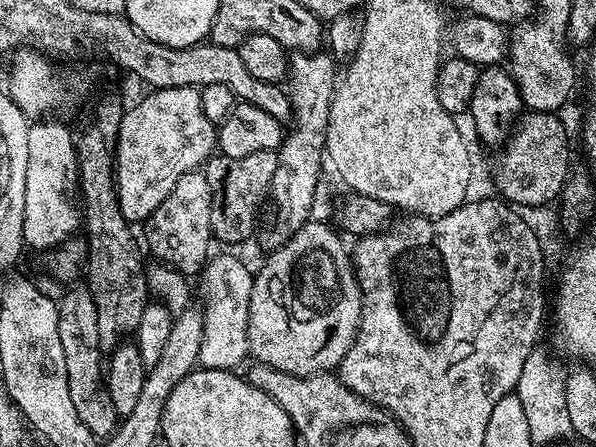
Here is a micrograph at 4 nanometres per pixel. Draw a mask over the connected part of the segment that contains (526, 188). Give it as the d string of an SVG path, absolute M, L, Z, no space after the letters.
M534 111L518 117L512 135L505 141L506 153L499 158L498 169L494 168L492 172L497 195L503 201L522 209L554 204L561 197L572 165L570 140L560 117L553 112Z

